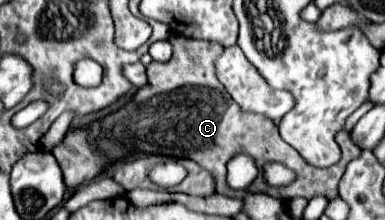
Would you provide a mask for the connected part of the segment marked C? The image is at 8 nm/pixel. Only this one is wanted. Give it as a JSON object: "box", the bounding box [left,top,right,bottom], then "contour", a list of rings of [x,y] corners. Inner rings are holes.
{"box":[52,35,362,201],"contour":[[[170,35],[170,43],[174,47],[172,59],[166,63],[152,61],[146,67],[148,83],[142,89],[138,89],[134,97],[128,103],[124,103],[124,107],[94,119],[86,127],[68,129],[64,139],[58,145],[54,145],[52,153],[64,173],[66,187],[78,187],[86,181],[92,181],[96,175],[106,171],[106,167],[122,163],[130,155],[146,153],[146,155],[168,155],[178,159],[192,159],[214,177],[216,193],[242,199],[246,191],[234,191],[226,183],[226,163],[234,155],[244,153],[256,161],[256,167],[260,171],[260,175],[250,185],[252,193],[268,193],[276,199],[284,197],[284,201],[288,201],[290,197],[312,199],[320,195],[332,201],[338,197],[338,181],[342,179],[346,165],[362,153],[350,141],[348,133],[338,133],[336,137],[336,143],[342,149],[342,159],[336,165],[328,169],[318,169],[306,163],[278,135],[278,127],[272,123],[272,119],[258,113],[244,113],[226,93],[222,83],[216,79],[216,67],[214,67],[216,59],[224,51],[220,43],[194,41],[182,35]],[[100,127],[102,127],[102,137],[92,147],[88,141],[90,129],[100,131]],[[264,161],[284,163],[286,167],[298,173],[298,179],[286,187],[270,187],[262,179]]]}

